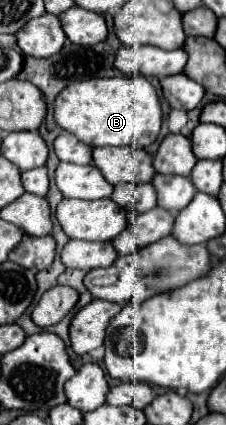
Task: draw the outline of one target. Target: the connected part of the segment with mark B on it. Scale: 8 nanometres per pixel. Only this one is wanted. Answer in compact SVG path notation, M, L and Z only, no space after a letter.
M143 76L93 78L69 84L55 100L57 124L81 142L97 146L141 146L153 144L161 132L161 102L153 84Z

